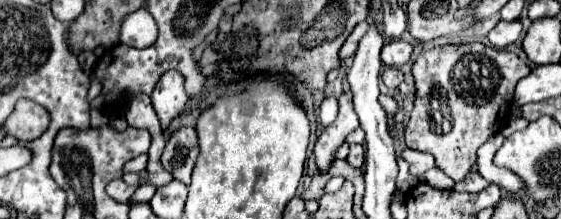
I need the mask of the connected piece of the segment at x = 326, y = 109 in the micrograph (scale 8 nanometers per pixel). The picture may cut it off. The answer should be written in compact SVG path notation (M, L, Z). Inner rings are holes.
M330 96L325 98L320 106L320 118L324 126L331 124L338 113L338 98Z

